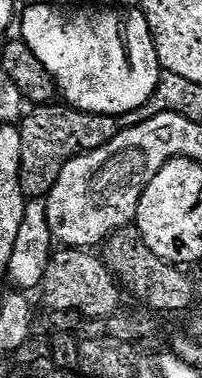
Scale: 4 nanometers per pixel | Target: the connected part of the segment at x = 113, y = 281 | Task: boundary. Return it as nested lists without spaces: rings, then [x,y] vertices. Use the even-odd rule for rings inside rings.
[[[60,249],[52,255],[46,269],[42,292],[49,312],[72,311],[92,319],[104,319],[121,310],[122,287],[111,267],[99,254],[88,249]]]

